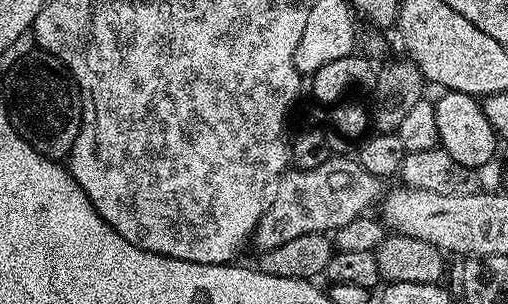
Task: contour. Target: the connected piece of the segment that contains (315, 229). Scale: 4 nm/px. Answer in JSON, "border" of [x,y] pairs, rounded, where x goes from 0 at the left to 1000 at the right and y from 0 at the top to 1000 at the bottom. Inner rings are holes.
{"border":[[[652,516],[638,530],[638,543],[622,543],[622,556],[565,559],[537,618],[535,651],[522,671],[512,727],[500,743],[498,809],[520,829],[543,819],[543,806],[559,806],[559,793],[575,793],[575,780],[661,763],[669,740],[681,740],[703,707],[722,697],[734,668],[738,678],[754,628],[754,592],[713,559],[695,520]]]}

